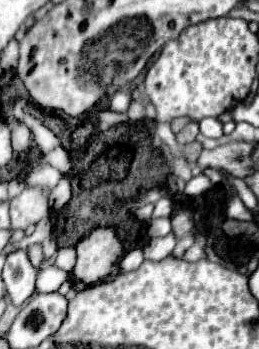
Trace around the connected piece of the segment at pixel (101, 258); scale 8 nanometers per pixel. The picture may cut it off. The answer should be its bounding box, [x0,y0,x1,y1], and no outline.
[74,233,122,285]

